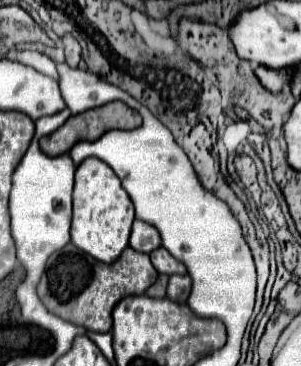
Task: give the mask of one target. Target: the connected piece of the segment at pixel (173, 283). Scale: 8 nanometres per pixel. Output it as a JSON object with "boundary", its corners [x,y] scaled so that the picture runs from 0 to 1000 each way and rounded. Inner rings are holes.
{"boundary":[[[568,754],[561,760],[561,781],[555,781],[555,814],[588,825],[588,831],[615,831],[635,798],[635,760],[628,754]]]}

